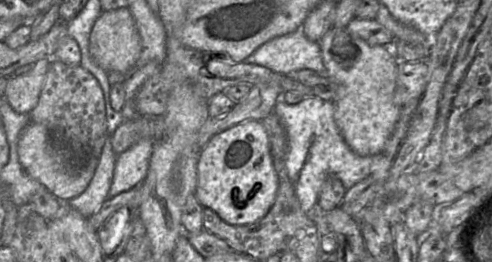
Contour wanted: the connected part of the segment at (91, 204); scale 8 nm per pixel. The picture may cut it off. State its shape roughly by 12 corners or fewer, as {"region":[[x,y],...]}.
{"region":[[106,138],[87,188],[66,202],[86,218],[108,198],[117,159]]}

